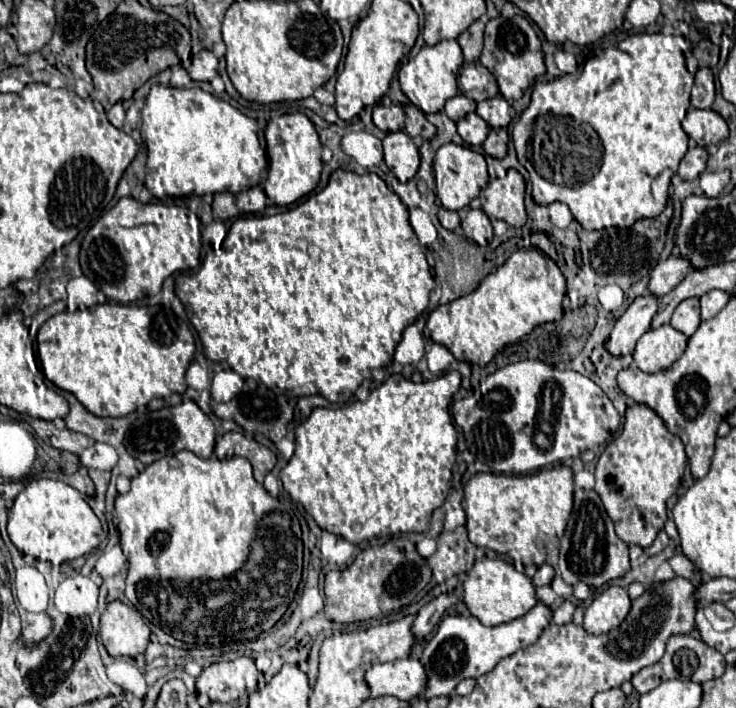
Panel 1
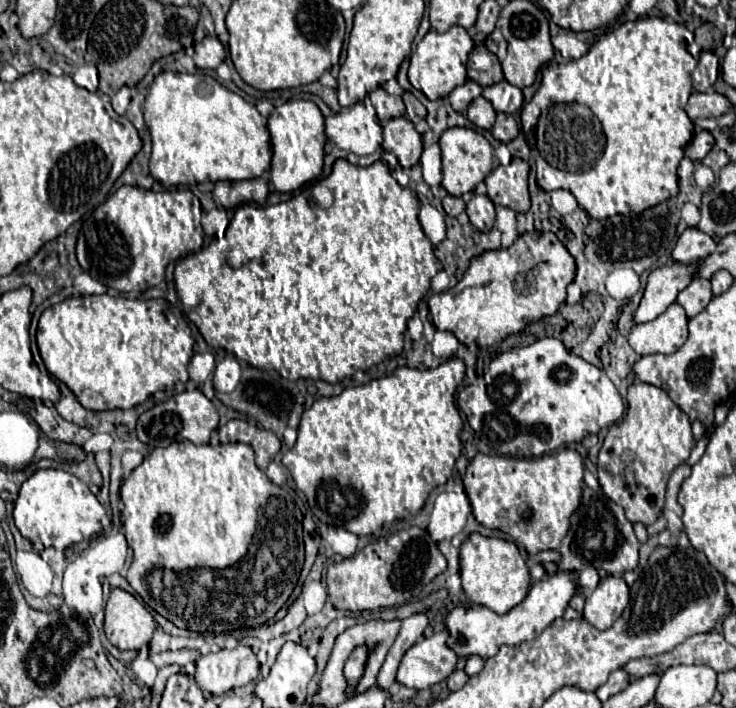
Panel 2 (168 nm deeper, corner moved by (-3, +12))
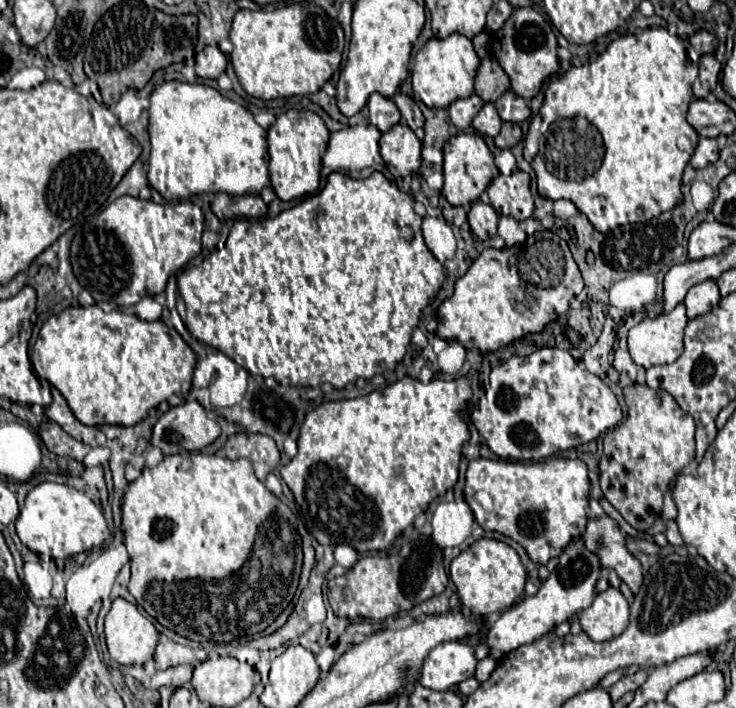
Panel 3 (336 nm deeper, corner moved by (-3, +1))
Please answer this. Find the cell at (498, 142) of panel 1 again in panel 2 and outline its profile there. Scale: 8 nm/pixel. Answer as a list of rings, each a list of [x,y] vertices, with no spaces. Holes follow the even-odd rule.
[[[498,114],[496,118],[496,124],[492,128],[492,136],[500,142],[510,142],[512,138],[518,136],[518,126],[516,126],[516,118],[512,114]]]

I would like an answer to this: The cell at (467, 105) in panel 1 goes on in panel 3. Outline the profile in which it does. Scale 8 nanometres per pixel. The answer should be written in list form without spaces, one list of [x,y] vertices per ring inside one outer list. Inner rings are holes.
[[[472,93],[466,99],[454,101],[448,107],[448,111],[450,111],[450,119],[456,125],[456,129],[466,129],[482,107],[484,107],[484,99],[480,99],[480,95],[476,95],[476,93]]]

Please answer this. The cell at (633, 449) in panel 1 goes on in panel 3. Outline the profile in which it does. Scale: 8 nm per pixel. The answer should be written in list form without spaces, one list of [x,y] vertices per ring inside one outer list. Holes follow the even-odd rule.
[[[636,383],[636,385],[624,387],[624,401],[626,401],[626,409],[628,409],[626,421],[620,423],[620,425],[616,425],[614,429],[610,429],[610,431],[604,435],[604,453],[602,453],[602,459],[600,459],[600,487],[602,487],[604,497],[618,509],[618,513],[626,519],[628,525],[632,525],[632,527],[638,529],[638,531],[648,531],[648,529],[654,525],[654,521],[656,521],[656,517],[660,515],[660,511],[662,511],[664,491],[666,491],[668,485],[674,481],[674,477],[694,459],[694,449],[696,449],[696,447],[694,447],[694,419],[678,407],[678,403],[672,399],[672,395],[668,395],[668,393],[662,391],[662,389],[650,389],[648,385],[638,385],[638,383]]]

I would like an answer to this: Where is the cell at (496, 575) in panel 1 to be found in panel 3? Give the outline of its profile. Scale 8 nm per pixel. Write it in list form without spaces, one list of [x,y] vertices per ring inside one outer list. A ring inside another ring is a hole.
[[[482,537],[450,563],[450,577],[456,585],[462,605],[480,615],[486,615],[502,613],[520,599],[526,583],[526,569],[522,567],[518,553],[510,545]]]

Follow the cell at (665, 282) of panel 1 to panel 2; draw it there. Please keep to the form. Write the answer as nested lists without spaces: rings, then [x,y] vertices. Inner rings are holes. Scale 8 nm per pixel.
[[[686,228],[684,234],[678,238],[678,244],[672,252],[672,258],[676,262],[690,262],[690,260],[702,260],[712,254],[712,248],[716,248],[716,240],[708,236],[706,232],[700,232],[700,228]]]

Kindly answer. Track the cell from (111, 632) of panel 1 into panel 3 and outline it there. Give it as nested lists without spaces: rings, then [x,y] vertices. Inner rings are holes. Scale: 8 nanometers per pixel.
[[[114,599],[112,601],[112,609],[108,611],[104,619],[104,634],[106,645],[108,645],[108,653],[112,657],[112,661],[120,663],[120,665],[142,665],[148,659],[152,659],[156,643],[158,643],[158,631],[152,625],[150,619],[146,619],[136,605],[128,603],[126,599]]]

